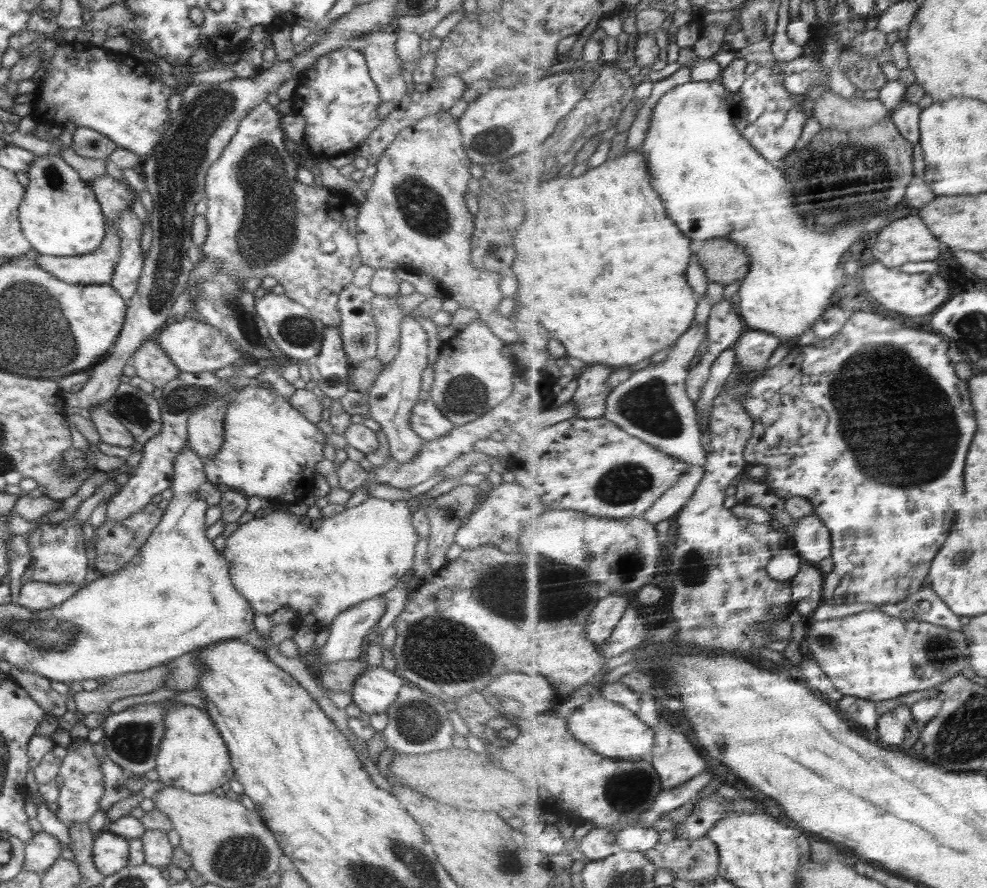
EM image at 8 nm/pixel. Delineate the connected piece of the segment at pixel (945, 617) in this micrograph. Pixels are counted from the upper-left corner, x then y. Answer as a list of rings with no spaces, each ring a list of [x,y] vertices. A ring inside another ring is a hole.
[[[930,586],[921,588],[916,594],[913,594],[909,599],[903,600],[901,603],[886,603],[882,606],[882,610],[896,618],[923,620],[938,624],[938,626],[948,626],[948,628],[956,631],[962,631],[964,622],[966,622],[954,610],[950,610],[950,606]]]

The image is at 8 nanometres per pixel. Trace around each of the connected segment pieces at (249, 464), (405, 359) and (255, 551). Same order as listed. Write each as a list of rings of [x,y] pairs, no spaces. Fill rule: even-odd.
[[[268,363],[266,369],[253,378],[246,379],[245,385],[236,391],[228,402],[226,416],[224,416],[224,441],[216,455],[202,458],[204,473],[209,484],[230,487],[243,493],[247,497],[262,496],[272,503],[290,505],[302,503],[304,497],[310,494],[316,476],[316,464],[324,459],[323,449],[327,435],[306,420],[289,402],[294,395],[294,385],[286,381],[276,368],[284,364]],[[268,382],[272,388],[264,388],[262,384]]]
[[[403,315],[400,330],[398,354],[390,364],[383,366],[377,380],[366,393],[366,399],[368,406],[370,406],[370,418],[378,422],[382,432],[386,434],[386,439],[390,445],[390,455],[396,458],[398,463],[408,464],[418,457],[420,448],[424,444],[422,438],[412,430],[410,416],[419,400],[422,371],[429,366],[426,354],[428,352],[428,335],[426,335],[422,325],[411,315]]]
[[[370,497],[368,500],[361,502],[358,506],[345,508],[338,514],[321,517],[320,519],[310,519],[306,515],[294,515],[292,513],[276,510],[268,513],[264,517],[254,517],[246,523],[238,525],[236,531],[226,539],[226,548],[221,553],[228,563],[230,578],[232,584],[238,589],[238,592],[250,602],[250,606],[255,613],[269,615],[282,609],[283,606],[292,608],[296,612],[295,616],[302,620],[302,624],[308,626],[312,631],[318,632],[321,629],[328,629],[333,620],[346,609],[352,608],[365,600],[384,595],[388,590],[392,590],[400,582],[400,578],[412,569],[415,556],[416,543],[420,537],[426,537],[430,532],[429,520],[426,518],[425,504],[414,506],[408,501],[388,501],[376,497]]]

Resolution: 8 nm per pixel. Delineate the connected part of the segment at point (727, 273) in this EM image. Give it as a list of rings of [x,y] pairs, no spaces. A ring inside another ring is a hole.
[[[729,236],[706,241],[697,258],[705,268],[708,281],[719,282],[724,286],[742,282],[749,276],[753,266],[748,248]]]

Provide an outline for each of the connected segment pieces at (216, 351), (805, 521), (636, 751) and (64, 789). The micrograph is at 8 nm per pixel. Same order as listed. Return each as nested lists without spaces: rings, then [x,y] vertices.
[[[189,316],[173,319],[165,324],[156,341],[179,370],[185,373],[212,373],[243,358],[243,354],[230,345],[230,340],[222,331],[204,320],[194,320]]]
[[[818,514],[802,518],[792,533],[795,549],[806,562],[817,564],[833,555],[833,534],[831,528]]]
[[[596,698],[582,708],[574,712],[570,718],[570,730],[588,744],[592,750],[602,756],[615,759],[630,759],[639,761],[640,759],[651,759],[654,747],[657,746],[654,726],[646,724],[637,712],[630,710],[625,704],[620,704],[604,698]]]
[[[83,739],[72,740],[67,753],[61,760],[59,773],[55,781],[59,786],[57,817],[68,827],[75,822],[88,822],[88,819],[100,809],[99,800],[104,794],[103,774],[90,742]]]

